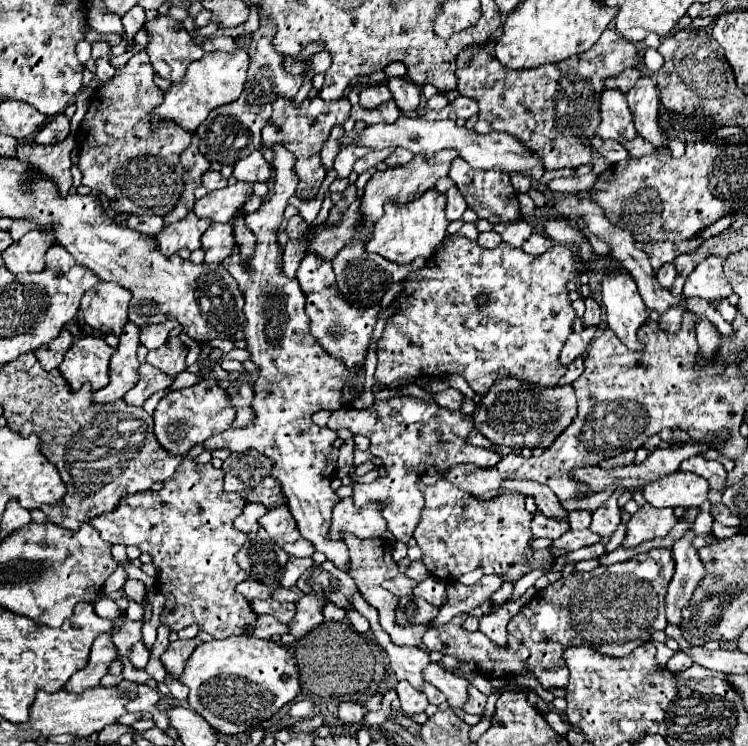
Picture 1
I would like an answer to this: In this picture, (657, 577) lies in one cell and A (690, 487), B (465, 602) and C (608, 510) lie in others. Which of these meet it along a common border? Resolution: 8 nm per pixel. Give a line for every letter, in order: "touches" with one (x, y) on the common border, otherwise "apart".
A: apart
B: touches (444, 623)
C: apart

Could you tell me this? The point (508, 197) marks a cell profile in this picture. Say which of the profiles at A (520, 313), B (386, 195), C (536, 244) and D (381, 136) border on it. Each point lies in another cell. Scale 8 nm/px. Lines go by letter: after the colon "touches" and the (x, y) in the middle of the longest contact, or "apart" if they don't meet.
A: apart
B: touches (450, 166)
C: apart
D: touches (483, 169)

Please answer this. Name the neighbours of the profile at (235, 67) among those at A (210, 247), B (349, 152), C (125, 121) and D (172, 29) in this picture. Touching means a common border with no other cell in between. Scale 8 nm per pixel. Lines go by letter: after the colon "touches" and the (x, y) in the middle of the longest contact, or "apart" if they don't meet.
A: apart
B: apart
C: touches (165, 121)
D: touches (188, 67)

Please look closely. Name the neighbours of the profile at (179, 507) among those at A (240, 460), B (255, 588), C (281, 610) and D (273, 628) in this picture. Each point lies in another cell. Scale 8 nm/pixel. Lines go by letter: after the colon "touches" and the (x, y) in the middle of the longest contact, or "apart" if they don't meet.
A: touches (230, 491)
B: touches (239, 592)
C: touches (252, 609)
D: touches (252, 624)

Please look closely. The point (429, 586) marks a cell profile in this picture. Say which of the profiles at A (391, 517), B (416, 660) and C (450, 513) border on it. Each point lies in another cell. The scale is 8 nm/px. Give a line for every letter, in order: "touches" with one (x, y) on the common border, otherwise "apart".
A: apart
B: apart
C: touches (438, 579)

